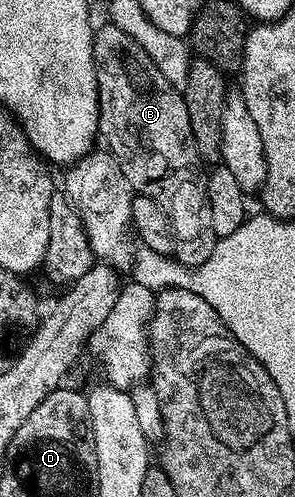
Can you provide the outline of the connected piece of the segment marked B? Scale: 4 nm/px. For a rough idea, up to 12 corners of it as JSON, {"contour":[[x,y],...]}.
{"contour":[[94,29],[98,137],[204,263],[204,162],[181,92],[136,39]]}

